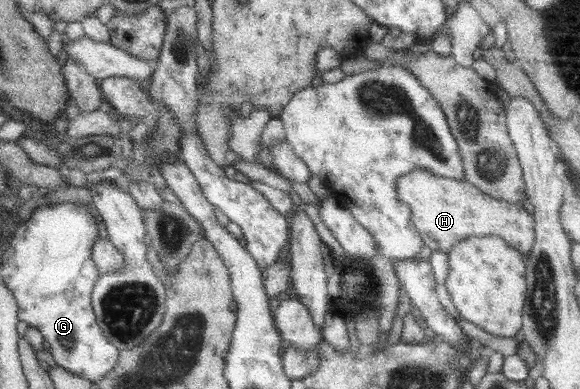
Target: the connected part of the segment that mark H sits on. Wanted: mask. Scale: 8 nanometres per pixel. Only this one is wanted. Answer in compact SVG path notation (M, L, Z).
M416 170L400 177L396 182L396 197L398 202L402 202L410 208L410 220L416 233L421 237L423 245L430 250L441 251L448 254L450 248L461 239L470 236L497 235L509 248L514 248L520 252L522 258L526 258L533 244L533 225L532 215L528 215L521 204L510 204L502 202L489 195L480 192L476 187L466 181L445 179L432 175L428 171Z

